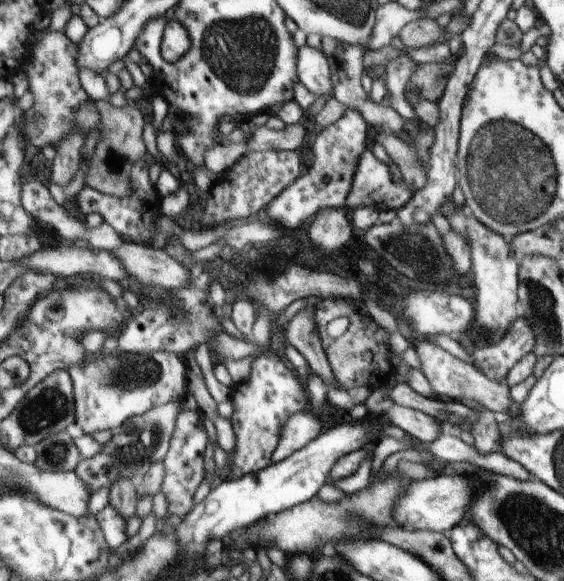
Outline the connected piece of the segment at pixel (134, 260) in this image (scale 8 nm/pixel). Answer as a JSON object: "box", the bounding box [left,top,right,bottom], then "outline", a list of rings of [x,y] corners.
{"box":[114,243,191,291],"outline":[[[127,243],[114,253],[124,263],[125,269],[144,284],[162,286],[170,291],[189,287],[191,274],[188,265],[180,263],[167,250]]]}

